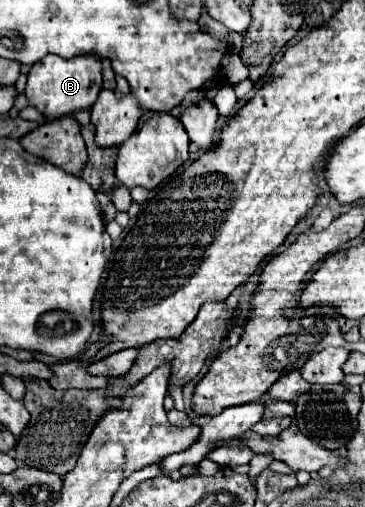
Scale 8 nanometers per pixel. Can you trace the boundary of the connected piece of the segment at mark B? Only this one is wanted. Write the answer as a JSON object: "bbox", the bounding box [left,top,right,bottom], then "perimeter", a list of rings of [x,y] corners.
{"bbox":[24,54,102,120],"perimeter":[[[48,54],[30,68],[24,94],[30,106],[34,106],[44,118],[54,120],[70,116],[80,110],[90,110],[100,90],[102,90],[102,74],[100,74],[100,60],[96,56],[76,56],[66,60],[56,54]]]}

